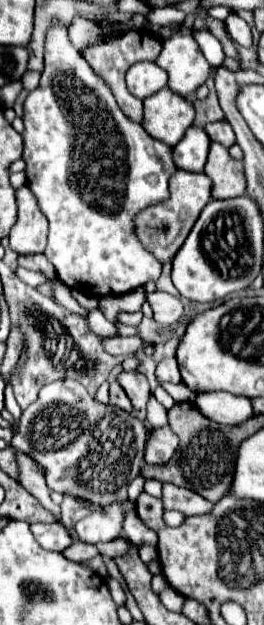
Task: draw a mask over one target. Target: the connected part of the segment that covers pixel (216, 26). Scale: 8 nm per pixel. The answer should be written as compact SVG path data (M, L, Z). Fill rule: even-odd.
M206 18L204 22L206 22L206 30L208 30L210 34L214 34L214 36L222 42L222 46L224 46L224 54L236 60L238 54L236 54L236 50L234 50L234 46L232 46L232 40L230 40L228 32L226 32L226 24L224 24L222 20L216 20L216 18Z

